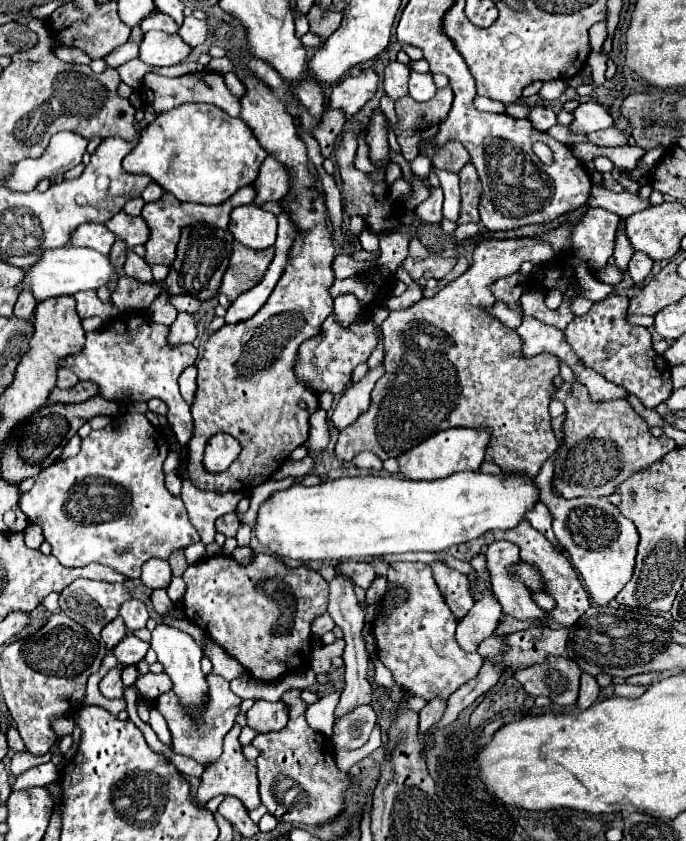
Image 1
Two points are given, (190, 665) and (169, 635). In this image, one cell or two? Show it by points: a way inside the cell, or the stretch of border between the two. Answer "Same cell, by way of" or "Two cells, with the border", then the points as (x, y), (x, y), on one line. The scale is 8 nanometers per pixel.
Same cell, by way of (188, 665)

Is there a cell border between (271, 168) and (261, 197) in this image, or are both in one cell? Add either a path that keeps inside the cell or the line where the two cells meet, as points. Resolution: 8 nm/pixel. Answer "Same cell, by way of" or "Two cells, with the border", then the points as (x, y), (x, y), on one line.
Same cell, by way of (267, 183)

